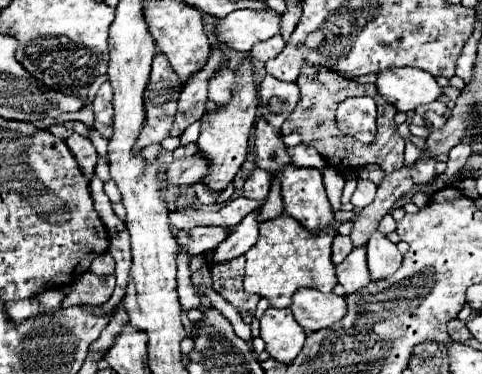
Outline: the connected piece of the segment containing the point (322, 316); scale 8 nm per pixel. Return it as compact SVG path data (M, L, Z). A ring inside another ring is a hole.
M299 289L293 295L291 311L305 333L313 333L341 321L347 313L347 303L345 297L335 293L325 295L315 289Z

